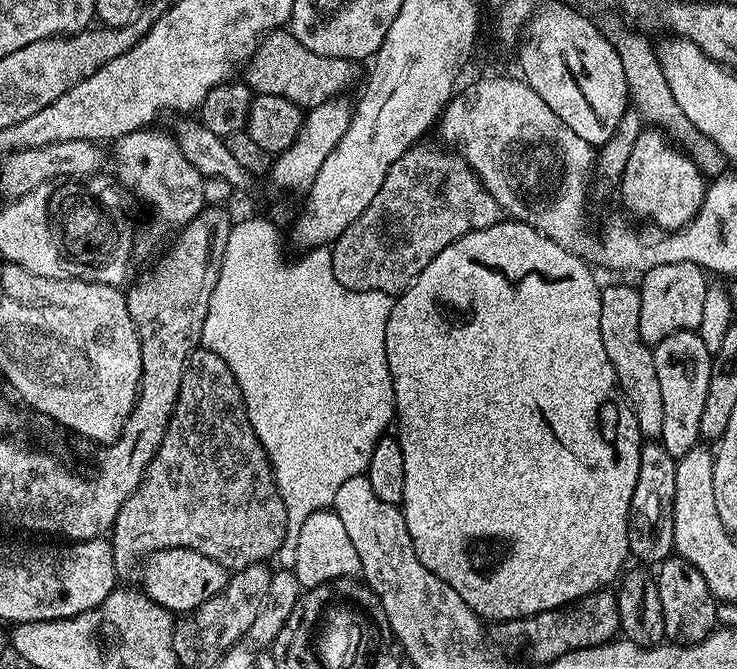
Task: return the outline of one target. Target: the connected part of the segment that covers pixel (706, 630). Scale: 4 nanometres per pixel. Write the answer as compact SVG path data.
M679 554L661 560L658 571L654 579L658 586L658 598L662 601L665 637L669 641L685 646L700 644L718 628L716 621L718 601L710 594L710 586L706 586L706 578L702 578L702 574L698 574L695 566Z

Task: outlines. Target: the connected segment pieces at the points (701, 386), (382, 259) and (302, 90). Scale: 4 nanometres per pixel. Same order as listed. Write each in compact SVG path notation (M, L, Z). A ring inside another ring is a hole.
M696 330L691 332L675 332L662 343L655 345L652 357L654 370L658 370L658 386L662 386L662 434L659 443L664 445L669 454L674 457L686 455L691 448L697 447L701 439L700 423L702 422L702 406L706 406L706 390L710 386L713 355L706 350L706 345Z
M424 143L409 148L402 158L398 158L398 162L394 162L394 166L390 166L390 174L386 174L382 190L374 194L374 202L370 202L364 213L331 245L334 278L338 278L342 286L355 292L385 292L395 298L415 282L418 274L422 274L422 270L426 270L426 266L430 266L430 262L442 254L446 246L501 219L498 202L484 188L463 156L447 147L435 148Z
M288 30L267 33L247 57L246 63L242 80L253 93L285 96L303 110L337 99L356 80L357 65L353 61L312 53L306 46L297 44Z

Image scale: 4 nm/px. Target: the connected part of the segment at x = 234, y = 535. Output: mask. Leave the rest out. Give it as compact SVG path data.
M207 350L193 352L188 357L188 364L182 374L178 398L168 423L168 429L162 438L162 446L158 446L150 466L144 471L142 482L134 490L134 494L130 494L130 498L126 498L126 502L122 502L122 510L118 510L118 514L112 523L110 543L117 573L124 574L124 572L130 571L136 556L140 556L139 558L147 557L158 548L189 548L190 550L198 550L198 554L206 554L206 558L214 558L214 562L218 562L223 568L229 570L244 569L251 564L263 564L271 561L271 556L276 551L281 551L284 548L284 537L287 536L288 529L286 506L278 494L276 479L272 473L268 456L264 453L264 447L258 442L258 438L248 421L248 415L244 409L244 399L240 393L239 386L236 385L234 374L228 369L226 362L222 362L222 358L218 358L218 354Z

